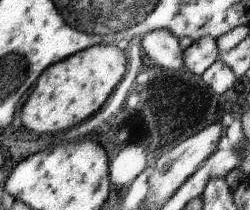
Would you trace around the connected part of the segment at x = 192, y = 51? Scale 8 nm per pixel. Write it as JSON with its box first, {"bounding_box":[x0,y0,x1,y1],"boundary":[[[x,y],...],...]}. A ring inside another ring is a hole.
{"bounding_box":[184,36,219,77],"boundary":[[[204,36],[184,50],[184,67],[198,77],[219,58],[217,41],[212,36]]]}

